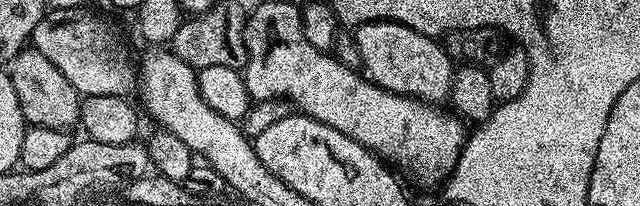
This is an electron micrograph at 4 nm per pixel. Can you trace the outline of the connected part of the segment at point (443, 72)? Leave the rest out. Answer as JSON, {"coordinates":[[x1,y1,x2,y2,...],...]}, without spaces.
{"coordinates":[[392,20,360,24,354,33,357,50,361,50,362,71,371,83,436,106,442,105,450,97,456,65,436,37,426,36]]}

